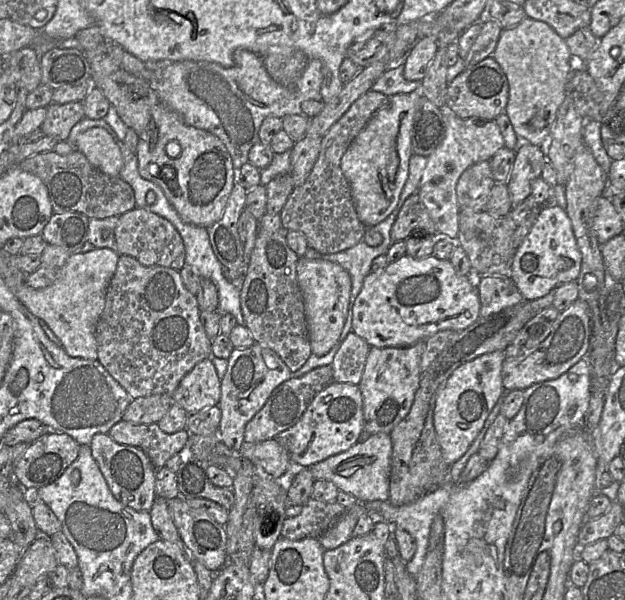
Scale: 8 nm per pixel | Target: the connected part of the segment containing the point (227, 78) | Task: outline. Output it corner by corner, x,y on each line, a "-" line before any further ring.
239,48
233,53
233,60
234,65
231,67
206,61
169,61
154,70
145,67
139,77
148,81
151,88
158,94
161,103
176,112
186,124
218,137
228,150
236,173
243,164
248,162
249,150
259,141
259,129
265,118
274,116
281,119
286,115
302,115
301,104
304,101
322,100
320,89
323,73
321,60
310,59
295,85
283,86
272,79
265,69
262,58
256,53

